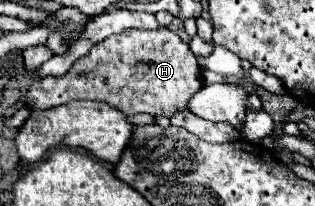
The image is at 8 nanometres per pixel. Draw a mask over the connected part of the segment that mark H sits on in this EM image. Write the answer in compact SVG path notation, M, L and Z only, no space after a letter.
M167 28L159 30L125 30L97 44L87 56L77 60L65 76L47 76L29 90L27 106L45 110L71 100L107 102L119 112L173 116L187 110L189 98L201 88L199 64L187 44Z

